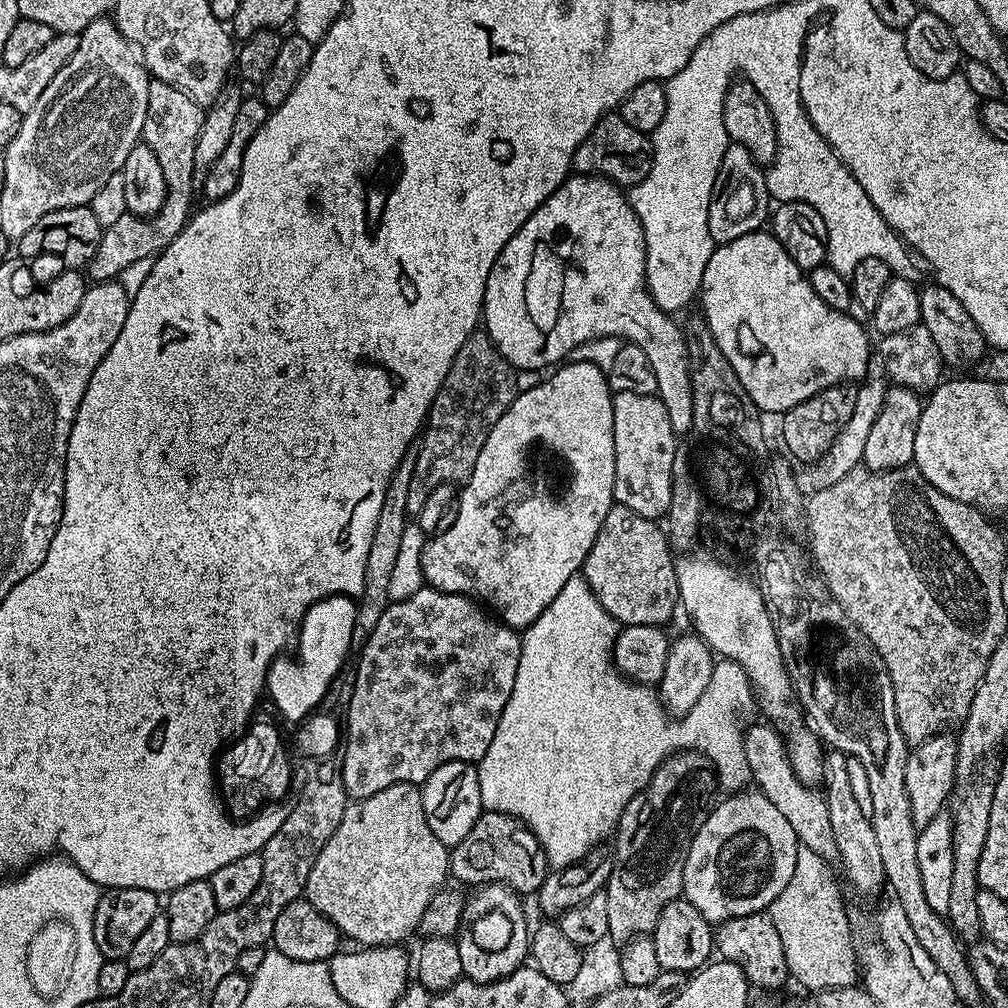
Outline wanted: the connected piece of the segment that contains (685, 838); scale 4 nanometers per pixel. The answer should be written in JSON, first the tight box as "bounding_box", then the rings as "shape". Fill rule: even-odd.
{"bounding_box":[606,752,700,946],"shape":[[[676,752],[658,766],[650,782],[626,806],[620,816],[620,823],[614,833],[616,853],[611,853],[612,873],[606,885],[608,897],[606,906],[610,910],[611,943],[623,946],[638,936],[648,936],[656,929],[658,914],[670,902],[681,899],[684,891],[684,871],[686,858],[672,858],[674,852],[684,852],[676,856],[688,856],[690,846],[700,828],[676,828],[664,824],[656,812],[674,790],[674,786],[692,770],[700,768],[700,752]]]}

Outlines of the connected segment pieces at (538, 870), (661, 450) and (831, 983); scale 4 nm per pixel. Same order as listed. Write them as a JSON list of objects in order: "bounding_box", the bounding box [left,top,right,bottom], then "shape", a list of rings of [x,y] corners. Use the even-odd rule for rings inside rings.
[{"bounding_box":[448,811,550,894],"shape":[[[481,811],[478,822],[474,822],[474,830],[470,830],[470,834],[466,834],[466,838],[462,838],[462,842],[451,845],[448,866],[453,881],[461,880],[464,884],[472,884],[471,886],[504,884],[517,894],[539,892],[542,882],[550,871],[548,859],[538,838],[521,820],[515,820],[510,814],[486,811]]]},{"bounding_box":[614,393,678,521],"shape":[[[615,393],[614,406],[614,494],[616,503],[659,521],[670,510],[674,458],[678,434],[670,426],[666,406],[659,395]]]},{"bounding_box":[768,845,858,992],"shape":[[[799,845],[795,854],[794,875],[786,884],[785,890],[778,894],[768,909],[768,915],[774,922],[774,928],[782,940],[787,966],[791,979],[810,992],[826,989],[853,987],[858,980],[858,961],[856,958],[855,935],[848,918],[848,912],[834,878],[829,861],[809,847]]]}]

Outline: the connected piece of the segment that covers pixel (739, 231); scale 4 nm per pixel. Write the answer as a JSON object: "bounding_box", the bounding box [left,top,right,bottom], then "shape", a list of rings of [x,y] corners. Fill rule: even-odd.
{"bounding_box":[708,143,770,245],"shape":[[[734,143],[727,147],[721,156],[719,153],[716,180],[711,181],[712,198],[708,201],[708,237],[713,245],[736,242],[742,234],[761,231],[770,216],[770,185],[765,169],[750,158],[750,150]]]}

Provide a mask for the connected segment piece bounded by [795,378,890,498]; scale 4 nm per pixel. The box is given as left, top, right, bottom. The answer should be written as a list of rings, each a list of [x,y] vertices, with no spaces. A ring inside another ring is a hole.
[[[865,379],[857,387],[854,414],[850,414],[846,426],[842,426],[838,438],[834,438],[834,442],[820,455],[818,460],[805,463],[801,467],[804,469],[795,473],[796,490],[801,497],[807,498],[813,496],[818,490],[826,490],[826,486],[834,486],[834,482],[838,482],[838,478],[846,478],[846,474],[850,474],[850,470],[854,470],[863,461],[866,438],[870,435],[870,429],[874,427],[874,421],[878,418],[879,411],[882,410],[882,402],[886,402],[886,394],[890,387],[887,379],[872,379]]]

